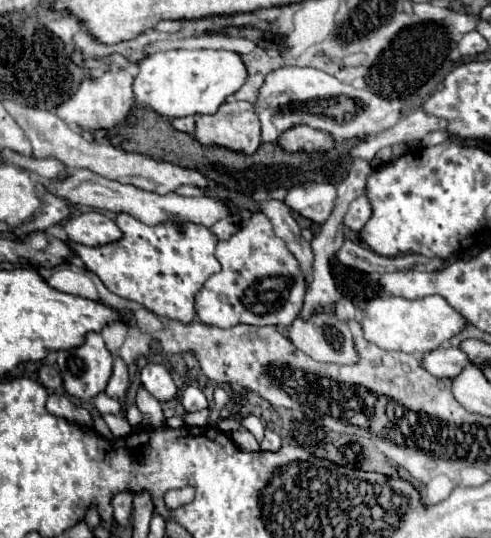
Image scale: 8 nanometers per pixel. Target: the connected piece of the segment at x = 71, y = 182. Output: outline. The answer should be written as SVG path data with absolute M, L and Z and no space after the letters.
M73 169L73 173L67 179L47 183L47 189L51 193L59 195L61 199L67 199L73 205L87 205L87 207L107 209L107 211L115 211L115 213L129 213L129 215L137 217L139 221L143 221L145 225L157 225L157 223L169 221L169 223L175 223L181 227L183 223L191 221L191 223L211 227L213 223L217 223L219 219L229 215L229 207L223 201L213 199L213 197L181 197L177 193L159 195L153 191L143 191L133 185L109 181L89 169Z

